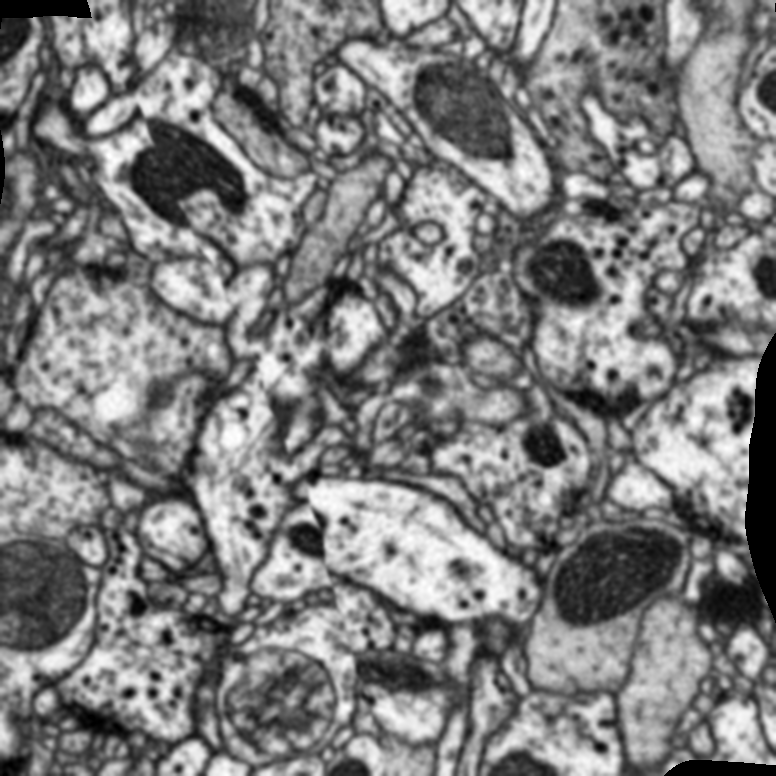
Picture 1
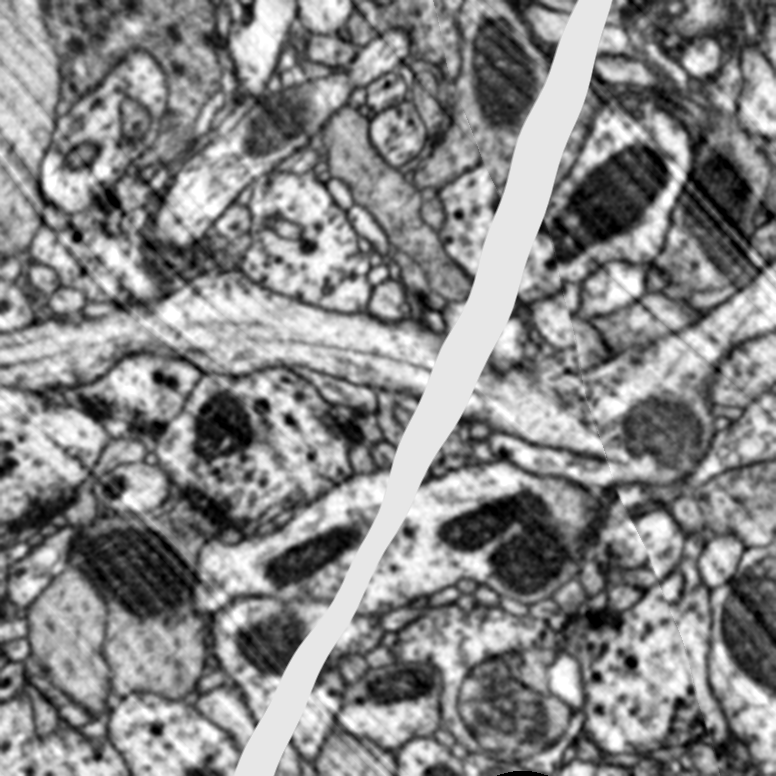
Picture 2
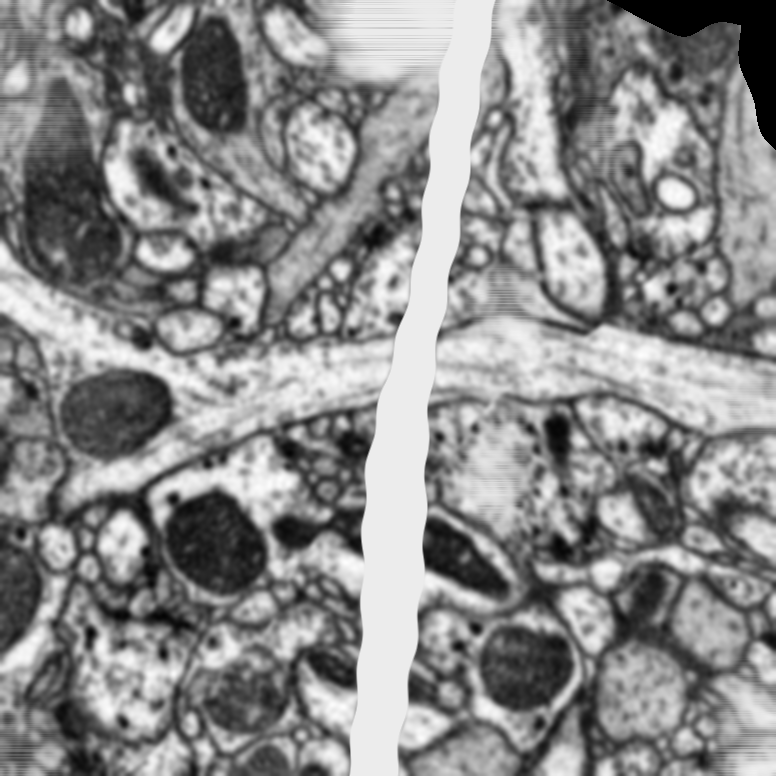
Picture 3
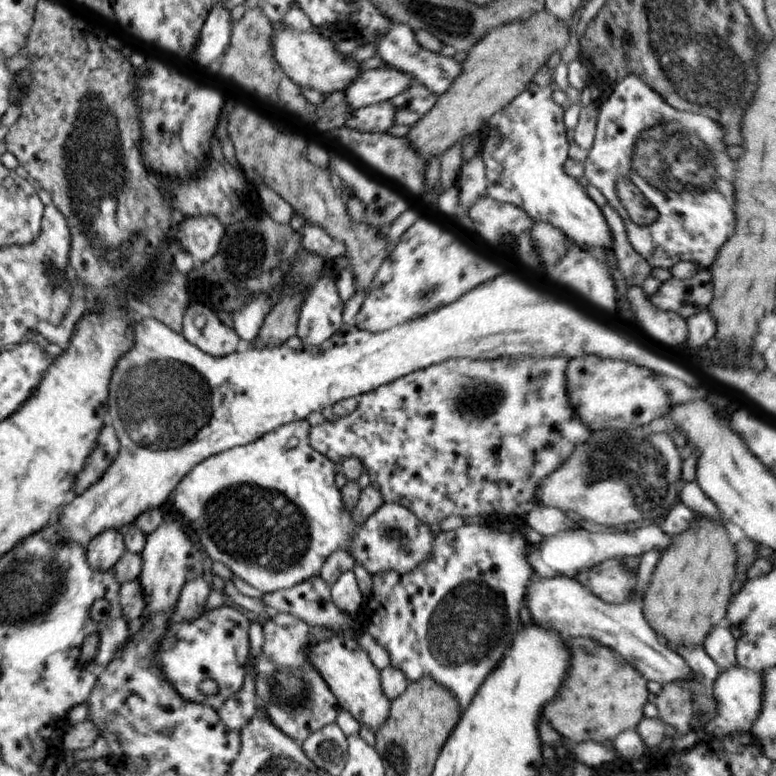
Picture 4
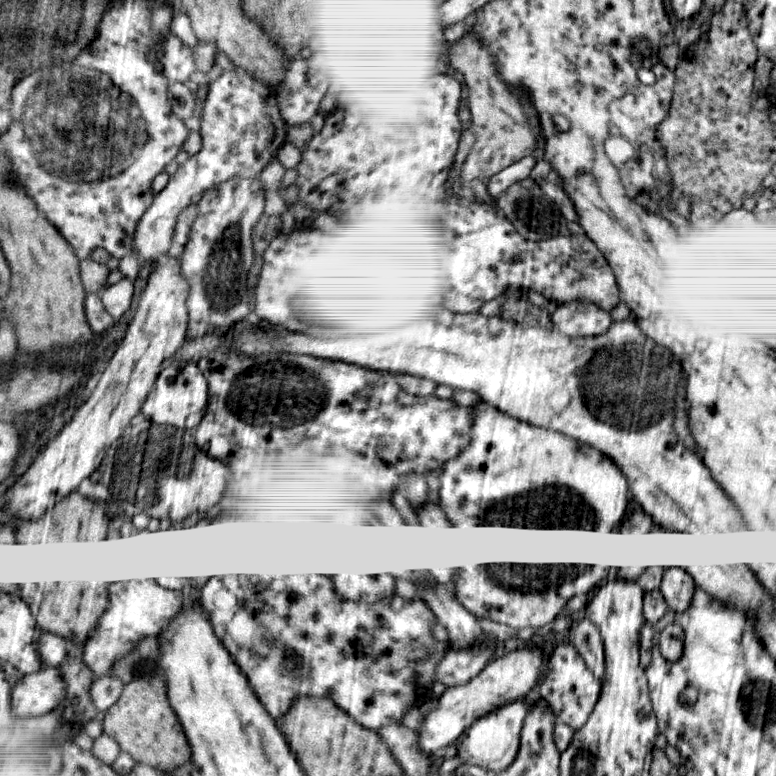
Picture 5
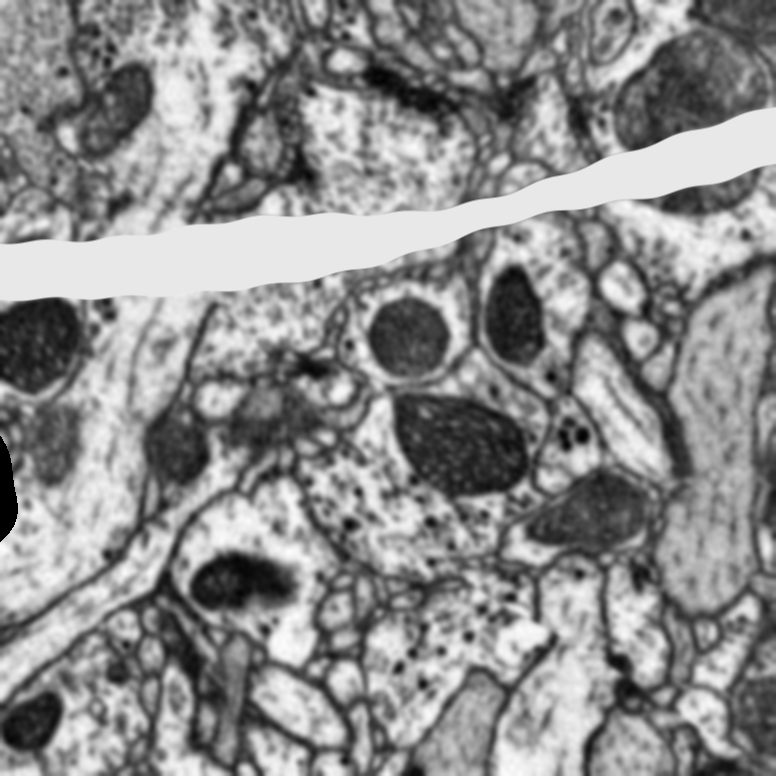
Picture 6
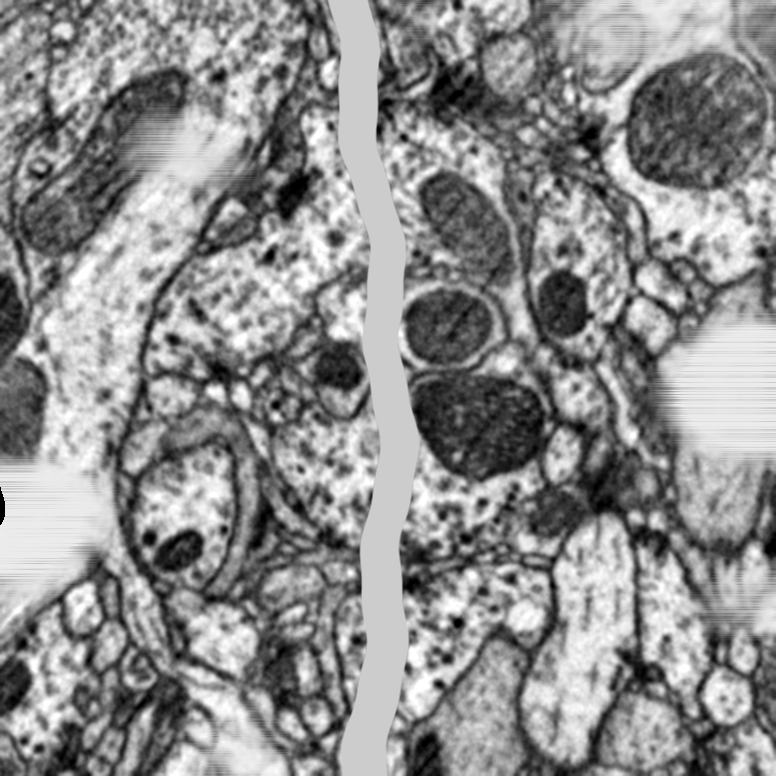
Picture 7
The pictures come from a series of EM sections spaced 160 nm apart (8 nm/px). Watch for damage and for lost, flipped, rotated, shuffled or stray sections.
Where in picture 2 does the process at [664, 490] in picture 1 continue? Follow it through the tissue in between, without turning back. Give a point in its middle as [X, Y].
[138, 488]

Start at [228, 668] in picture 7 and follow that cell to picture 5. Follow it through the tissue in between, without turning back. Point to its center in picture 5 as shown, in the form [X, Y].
[504, 681]

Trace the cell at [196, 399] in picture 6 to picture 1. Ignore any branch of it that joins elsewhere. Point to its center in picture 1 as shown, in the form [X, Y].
[243, 304]

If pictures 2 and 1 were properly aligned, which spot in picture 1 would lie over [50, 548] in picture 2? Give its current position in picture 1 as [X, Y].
[699, 554]

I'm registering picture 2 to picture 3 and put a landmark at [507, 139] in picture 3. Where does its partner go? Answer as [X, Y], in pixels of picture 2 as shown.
[268, 112]

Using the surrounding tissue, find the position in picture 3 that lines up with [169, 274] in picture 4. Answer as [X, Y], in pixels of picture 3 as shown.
[138, 285]

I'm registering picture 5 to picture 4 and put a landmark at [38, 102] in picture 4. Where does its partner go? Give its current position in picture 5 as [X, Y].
[742, 117]

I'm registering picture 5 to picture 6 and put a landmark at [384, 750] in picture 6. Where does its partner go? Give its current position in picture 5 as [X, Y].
[428, 735]

